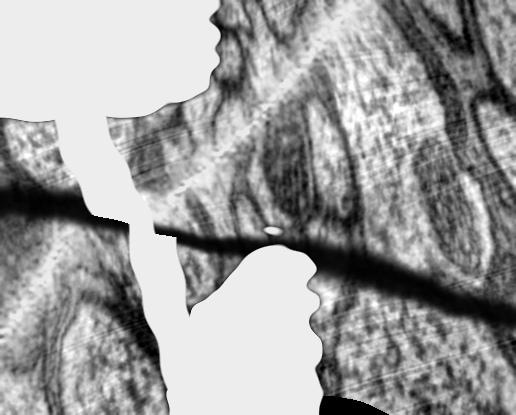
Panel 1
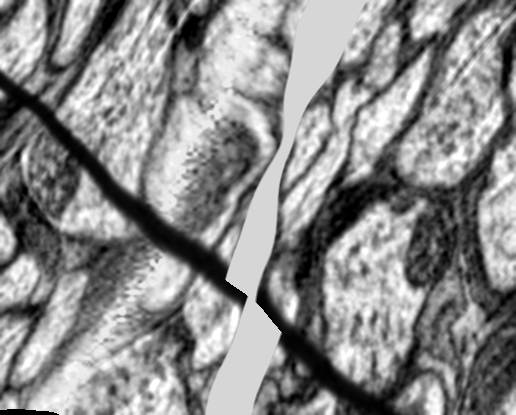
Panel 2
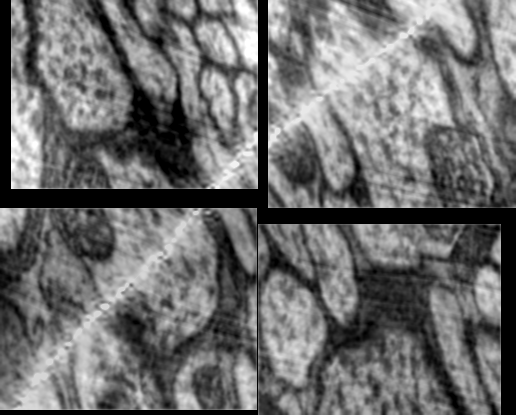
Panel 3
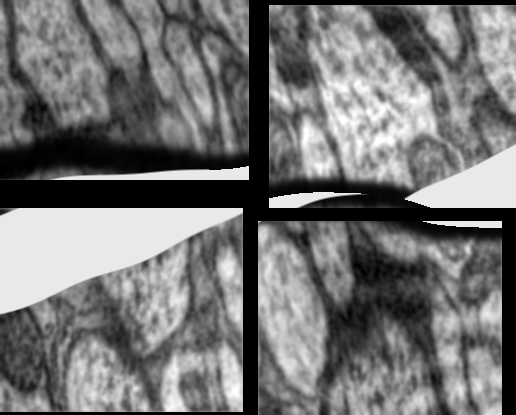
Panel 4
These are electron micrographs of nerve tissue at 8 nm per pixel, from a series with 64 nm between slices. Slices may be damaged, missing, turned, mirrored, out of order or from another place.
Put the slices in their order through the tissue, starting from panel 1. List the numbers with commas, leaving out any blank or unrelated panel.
1, 4, 3, 2

